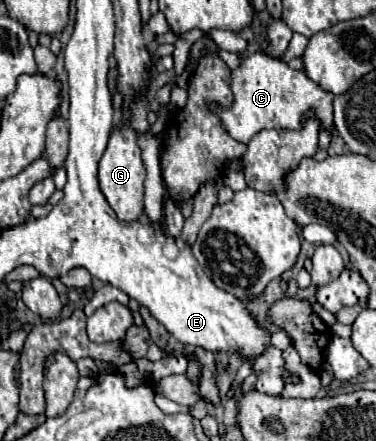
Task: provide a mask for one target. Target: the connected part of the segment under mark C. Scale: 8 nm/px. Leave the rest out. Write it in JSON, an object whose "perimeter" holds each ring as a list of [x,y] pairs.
{"perimeter":[[[262,51],[240,57],[240,65],[230,71],[230,89],[234,93],[230,107],[210,101],[208,109],[220,117],[224,131],[240,143],[248,143],[252,135],[262,129],[298,129],[302,113],[308,109],[316,111],[322,127],[332,129],[334,95],[308,79],[304,71],[290,69],[284,61],[270,59]]]}

